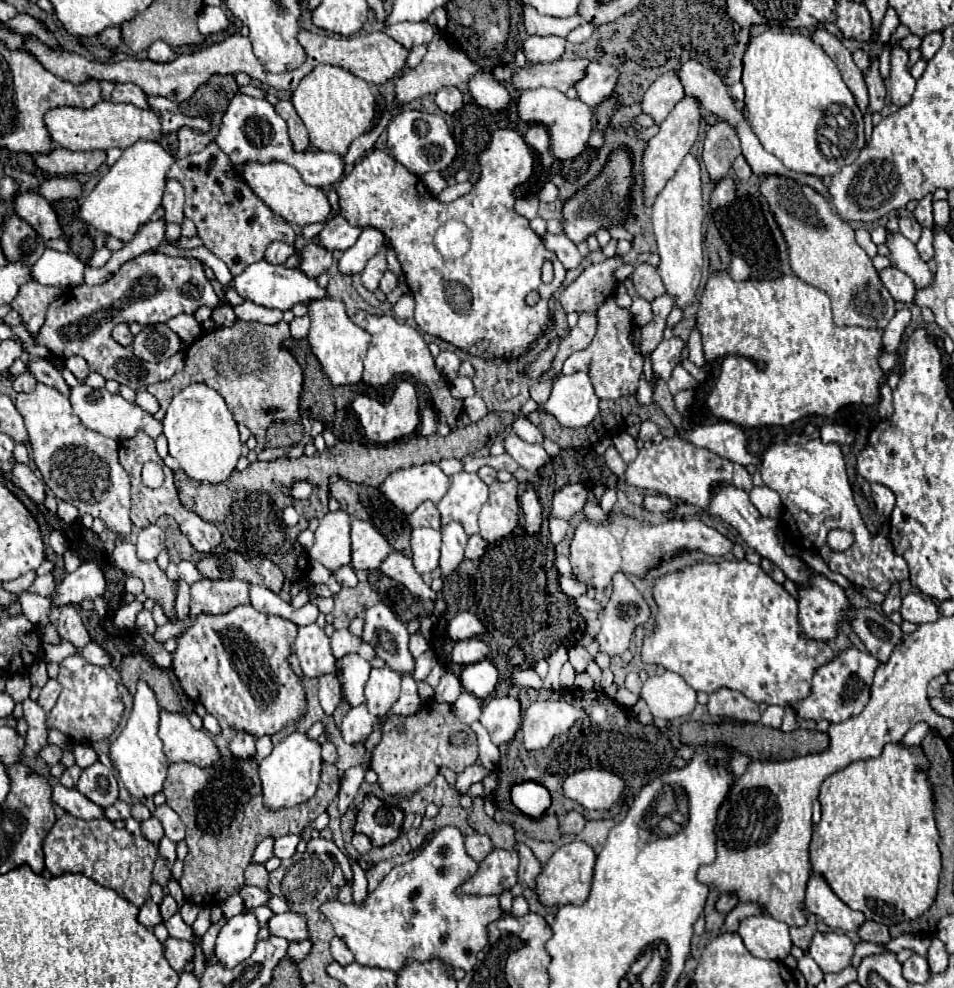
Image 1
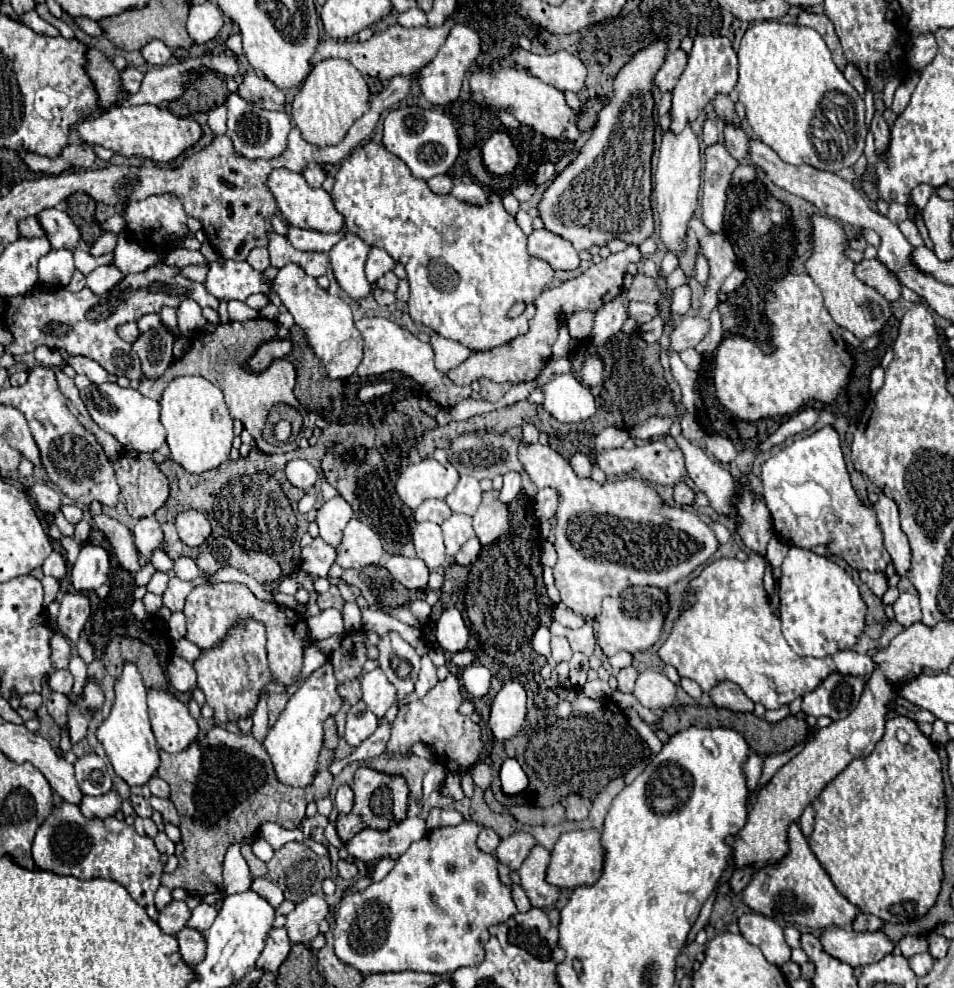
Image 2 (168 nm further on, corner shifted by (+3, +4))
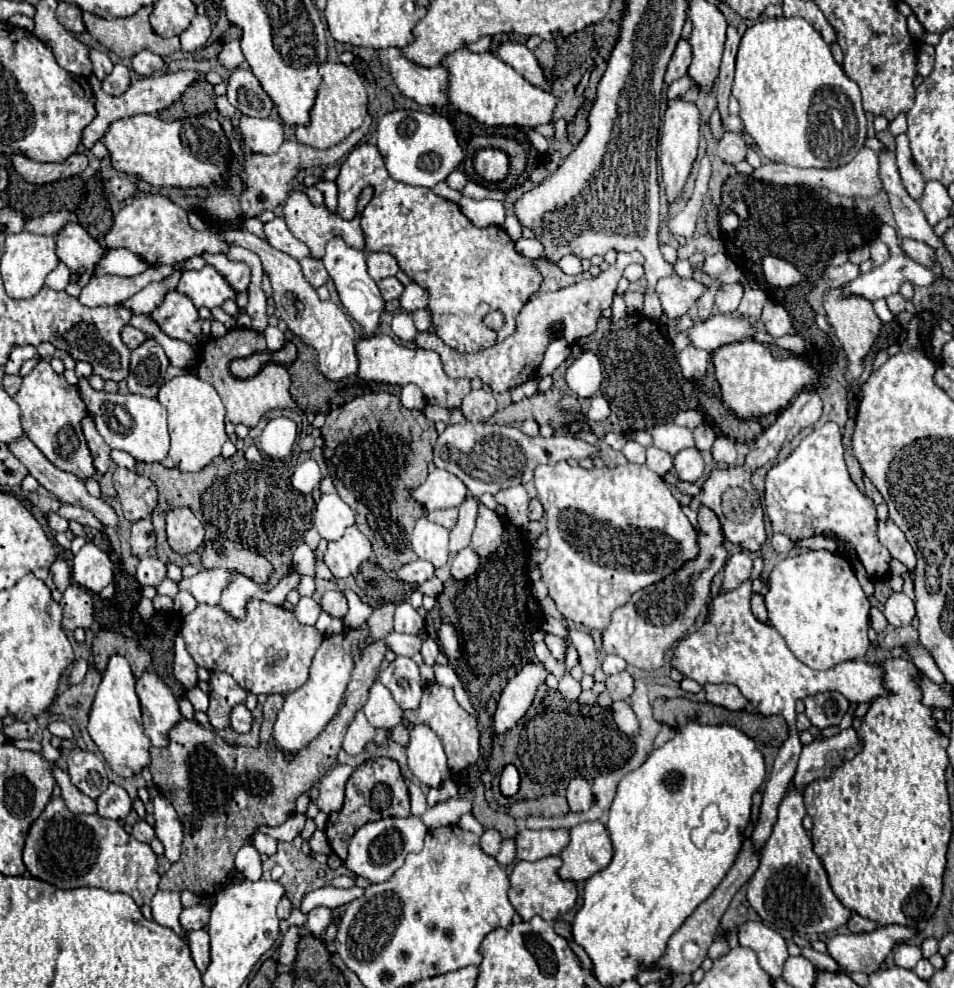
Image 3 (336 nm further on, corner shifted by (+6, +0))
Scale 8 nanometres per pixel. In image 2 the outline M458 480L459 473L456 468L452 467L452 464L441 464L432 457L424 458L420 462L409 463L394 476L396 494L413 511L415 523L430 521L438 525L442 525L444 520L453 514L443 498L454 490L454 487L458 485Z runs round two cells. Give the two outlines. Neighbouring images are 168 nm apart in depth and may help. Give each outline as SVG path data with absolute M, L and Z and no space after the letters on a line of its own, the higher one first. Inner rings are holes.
M432 457L409 463L394 476L396 494L412 511L424 500L446 498L458 480L459 473L452 464L441 464Z
M444 499L424 500L416 510L413 511L415 523L424 521L433 522L433 524L442 525L444 520L453 514Z

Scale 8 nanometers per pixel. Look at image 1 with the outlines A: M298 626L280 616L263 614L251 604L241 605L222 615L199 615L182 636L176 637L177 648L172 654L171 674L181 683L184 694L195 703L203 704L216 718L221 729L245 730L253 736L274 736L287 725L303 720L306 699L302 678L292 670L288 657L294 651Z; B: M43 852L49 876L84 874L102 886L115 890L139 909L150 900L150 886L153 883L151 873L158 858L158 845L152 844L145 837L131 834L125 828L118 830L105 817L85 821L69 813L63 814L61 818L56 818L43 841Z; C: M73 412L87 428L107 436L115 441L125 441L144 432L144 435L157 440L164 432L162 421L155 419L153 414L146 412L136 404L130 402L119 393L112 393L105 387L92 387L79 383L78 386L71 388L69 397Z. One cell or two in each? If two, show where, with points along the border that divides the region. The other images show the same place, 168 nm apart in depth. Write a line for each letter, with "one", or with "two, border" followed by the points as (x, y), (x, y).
A: one
B: one
C: one

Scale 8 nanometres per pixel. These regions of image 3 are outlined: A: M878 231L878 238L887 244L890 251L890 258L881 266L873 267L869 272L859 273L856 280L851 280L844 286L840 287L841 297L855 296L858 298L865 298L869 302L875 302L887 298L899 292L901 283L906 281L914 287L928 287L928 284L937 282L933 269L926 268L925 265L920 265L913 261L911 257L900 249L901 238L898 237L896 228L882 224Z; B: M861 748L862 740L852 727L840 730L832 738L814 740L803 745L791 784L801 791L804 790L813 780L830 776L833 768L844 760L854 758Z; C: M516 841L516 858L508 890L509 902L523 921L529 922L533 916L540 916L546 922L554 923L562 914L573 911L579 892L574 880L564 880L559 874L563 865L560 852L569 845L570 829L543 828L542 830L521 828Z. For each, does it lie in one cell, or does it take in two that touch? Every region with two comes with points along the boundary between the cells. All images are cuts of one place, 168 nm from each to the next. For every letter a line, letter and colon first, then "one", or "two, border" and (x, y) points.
A: one
B: one
C: two, border (559, 855), (546, 855), (533, 861), (527, 859), (517, 860)

